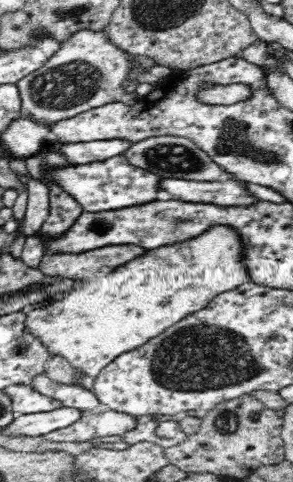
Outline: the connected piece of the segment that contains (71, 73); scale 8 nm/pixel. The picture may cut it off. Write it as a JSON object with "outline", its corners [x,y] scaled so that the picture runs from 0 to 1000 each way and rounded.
{"outline":[[[362,62],[246,68],[137,143],[55,168],[82,239],[116,255],[174,259],[392,210],[454,220],[481,201],[454,185],[416,183],[454,116],[396,98]]]}

